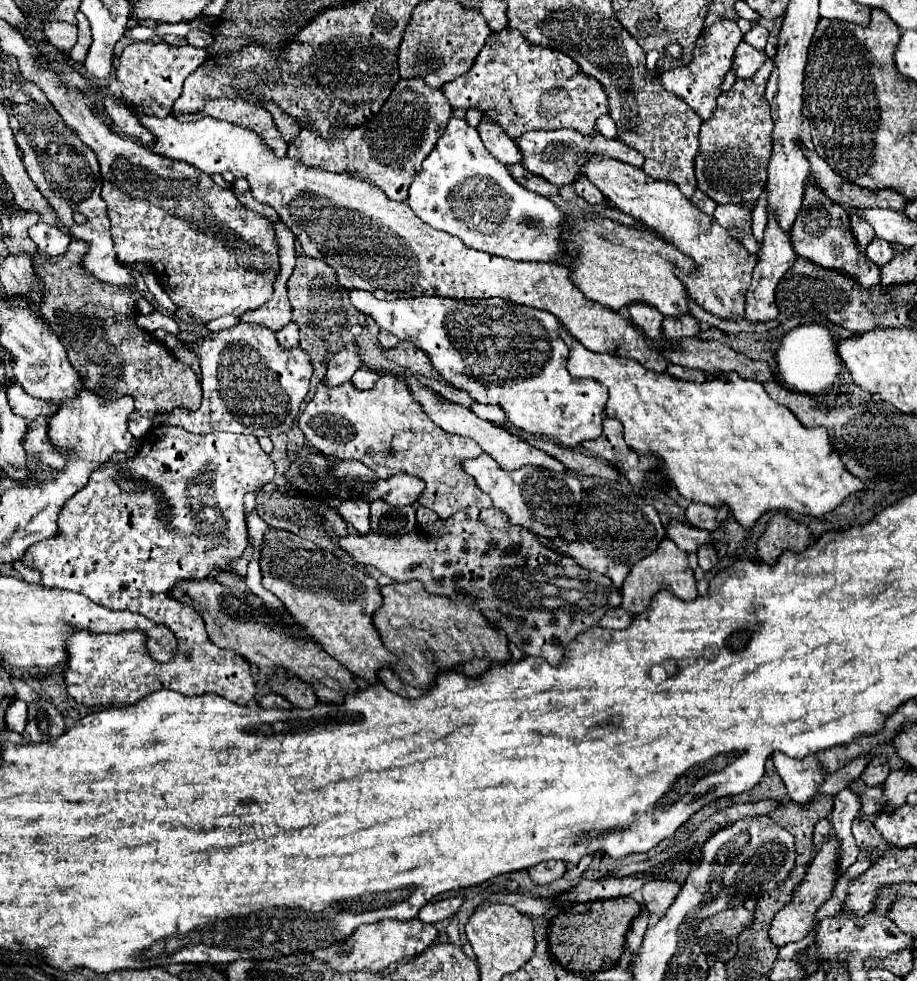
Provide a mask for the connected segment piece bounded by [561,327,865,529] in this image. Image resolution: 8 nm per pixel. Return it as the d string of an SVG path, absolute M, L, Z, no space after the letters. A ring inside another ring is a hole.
M565 327L561 329L561 339L569 347L569 373L573 377L597 379L609 389L605 413L607 417L615 417L623 423L627 445L639 453L661 459L663 473L669 475L667 479L681 493L681 497L711 507L725 505L745 529L755 527L759 517L767 511L795 511L811 517L823 517L847 497L865 489L865 483L843 467L839 455L833 451L827 429L803 427L787 407L775 403L767 395L759 381L741 379L737 373L705 383L677 381L665 373L651 373L637 361L627 361L609 353L591 353L579 345L579 341L575 341ZM657 423L661 423L663 429L655 429Z

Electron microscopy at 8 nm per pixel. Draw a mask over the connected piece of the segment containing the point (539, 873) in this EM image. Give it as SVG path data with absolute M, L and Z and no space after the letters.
M543 861L539 865L529 867L529 877L539 885L547 885L547 883L553 883L555 879L561 879L565 871L567 869L563 861Z

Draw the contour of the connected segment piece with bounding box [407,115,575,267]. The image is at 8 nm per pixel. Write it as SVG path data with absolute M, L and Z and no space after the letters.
M451 115L435 149L423 161L421 171L415 175L409 187L407 205L415 211L415 215L423 223L459 237L471 249L515 261L543 261L543 263L557 263L563 267L571 267L575 263L575 257L567 255L567 245L563 235L575 229L573 223L567 219L567 215L559 207L555 207L547 197L519 185L511 177L509 167L499 159L495 159L485 149L477 129L471 127L465 117Z

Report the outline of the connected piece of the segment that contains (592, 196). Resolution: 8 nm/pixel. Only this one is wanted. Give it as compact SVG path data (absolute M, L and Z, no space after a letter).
M583 175L575 179L573 189L577 191L579 197L583 197L583 199L585 199L587 203L591 203L591 205L595 205L595 203L599 203L599 201L607 201L607 199L599 193L599 189L595 189L595 185L591 185L591 181L587 181Z

